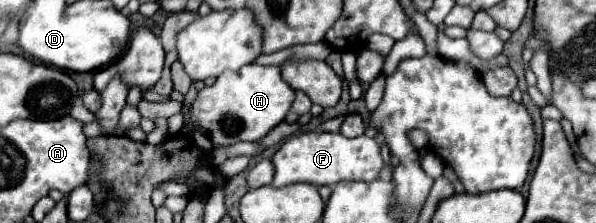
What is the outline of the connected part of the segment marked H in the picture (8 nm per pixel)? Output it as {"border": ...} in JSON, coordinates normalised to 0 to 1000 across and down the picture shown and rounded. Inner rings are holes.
{"border":[[[414,287],[398,323],[374,323],[357,386],[344,386],[320,475],[320,538],[347,592],[361,655],[435,628],[451,601],[492,466],[495,404],[471,350],[468,296]]]}

